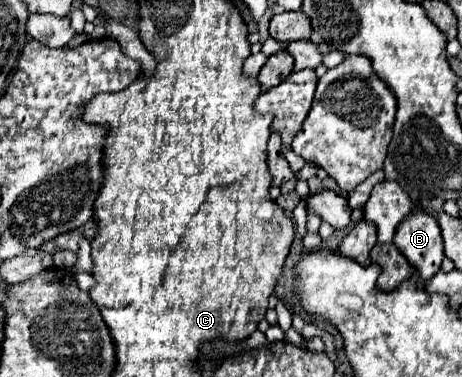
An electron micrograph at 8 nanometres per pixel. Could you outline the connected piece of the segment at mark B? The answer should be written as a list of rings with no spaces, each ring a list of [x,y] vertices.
[[[413,209],[413,213],[409,213],[409,217],[397,227],[393,243],[417,269],[423,281],[439,271],[445,255],[441,229],[433,215],[423,209]]]

